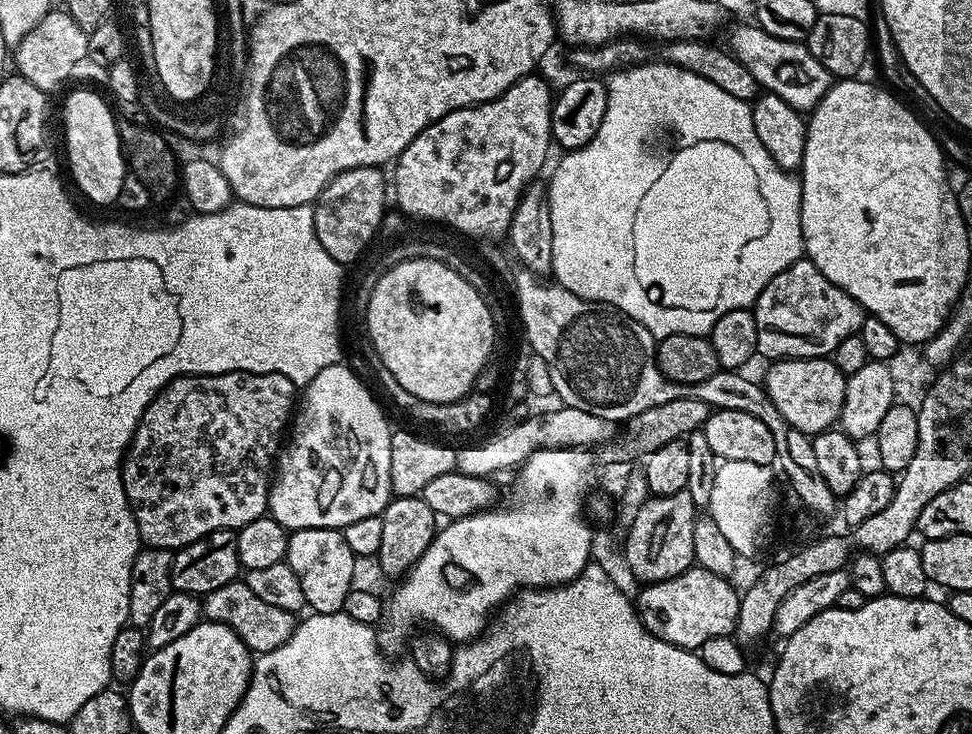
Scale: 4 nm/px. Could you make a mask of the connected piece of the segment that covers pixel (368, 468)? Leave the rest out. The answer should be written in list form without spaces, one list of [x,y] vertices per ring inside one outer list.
[[[343,363],[320,370],[303,387],[288,434],[269,485],[268,514],[290,532],[304,528],[343,529],[352,522],[379,515],[392,498],[390,438],[393,429],[361,380]]]

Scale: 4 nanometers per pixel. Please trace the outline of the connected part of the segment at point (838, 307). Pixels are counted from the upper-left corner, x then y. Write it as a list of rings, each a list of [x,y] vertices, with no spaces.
[[[801,258],[799,260],[794,261],[792,265],[789,266],[789,268],[787,268],[786,270],[782,270],[782,274],[778,274],[774,278],[770,278],[770,282],[765,286],[765,288],[762,290],[762,294],[757,298],[755,302],[754,315],[756,317],[756,325],[758,326],[758,342],[756,343],[756,351],[761,357],[763,355],[765,356],[765,361],[775,362],[777,360],[797,360],[798,358],[814,358],[815,356],[823,356],[825,358],[831,357],[832,351],[834,351],[838,346],[838,342],[842,342],[846,338],[850,338],[851,336],[857,335],[857,333],[859,333],[860,327],[862,326],[862,322],[864,321],[866,313],[864,309],[861,308],[858,301],[856,301],[854,298],[850,298],[850,294],[846,294],[838,286],[834,286],[834,282],[830,282],[830,278],[826,278],[826,274],[822,274],[822,270],[818,270],[818,266],[814,266],[814,262],[812,260],[809,260],[807,258]]]

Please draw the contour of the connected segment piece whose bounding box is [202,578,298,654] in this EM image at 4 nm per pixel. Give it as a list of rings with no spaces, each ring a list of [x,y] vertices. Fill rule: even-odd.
[[[240,578],[203,597],[202,616],[205,621],[224,624],[230,630],[234,630],[234,634],[238,634],[238,638],[253,654],[278,650],[278,646],[282,646],[292,637],[298,623],[293,613],[262,602]]]

